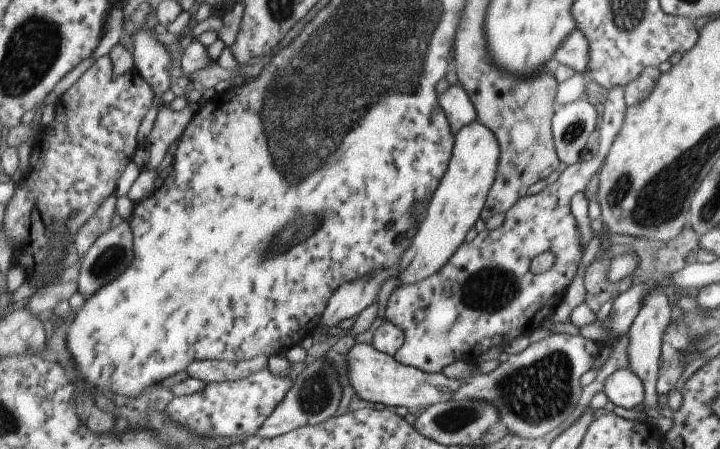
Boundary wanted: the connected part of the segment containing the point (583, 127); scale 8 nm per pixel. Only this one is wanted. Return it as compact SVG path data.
M586 96L557 108L552 123L553 139L563 165L573 165L581 160L580 154L596 128L596 116L598 111Z

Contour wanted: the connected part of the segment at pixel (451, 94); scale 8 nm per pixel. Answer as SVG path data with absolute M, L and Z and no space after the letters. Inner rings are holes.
M451 84L441 94L439 105L445 112L445 117L450 123L454 136L462 125L468 124L477 118L475 106L461 84Z

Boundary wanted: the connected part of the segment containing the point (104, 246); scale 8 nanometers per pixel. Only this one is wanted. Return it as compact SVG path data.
M128 220L110 227L94 241L81 258L81 271L77 280L77 290L86 299L130 266L132 243L133 230Z

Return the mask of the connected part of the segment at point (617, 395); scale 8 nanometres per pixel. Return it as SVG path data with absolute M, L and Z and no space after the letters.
M622 367L609 374L604 381L606 396L618 406L634 410L643 404L644 387L642 379L630 368Z

